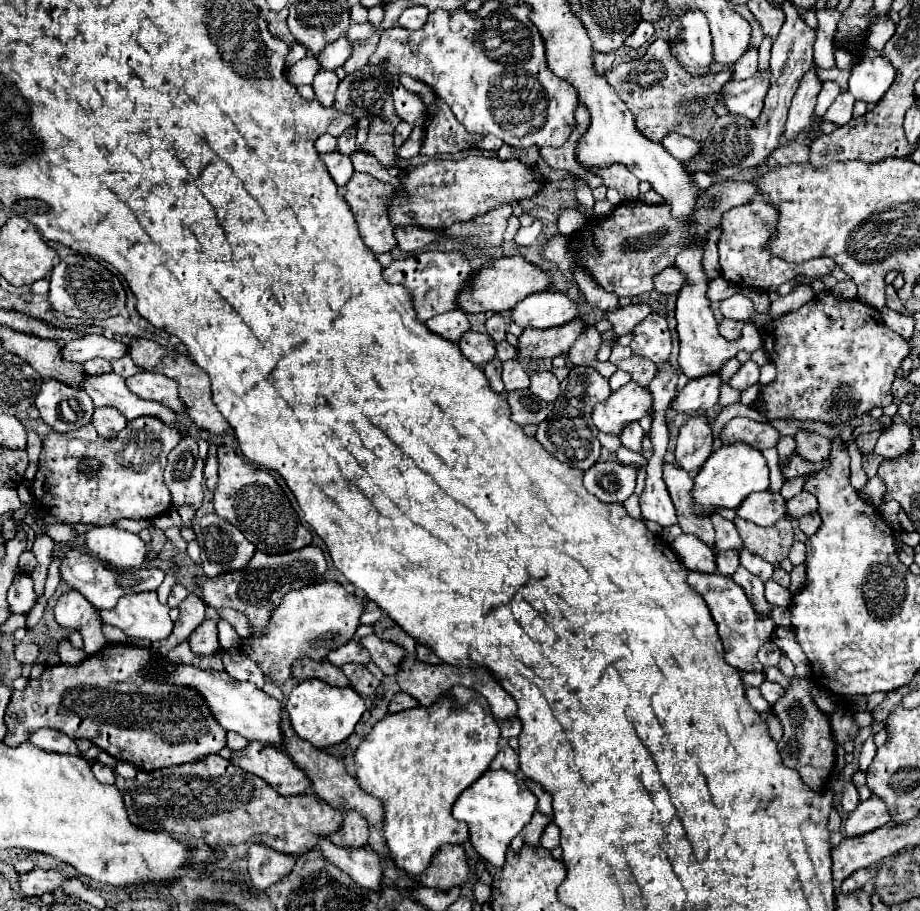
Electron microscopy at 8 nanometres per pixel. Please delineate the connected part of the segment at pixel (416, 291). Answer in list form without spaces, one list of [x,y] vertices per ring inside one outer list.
[[[423,252],[417,254],[417,260],[393,260],[385,270],[383,278],[389,284],[403,284],[409,288],[415,300],[415,312],[421,322],[445,314],[457,308],[459,292],[469,284],[473,268],[461,252]]]

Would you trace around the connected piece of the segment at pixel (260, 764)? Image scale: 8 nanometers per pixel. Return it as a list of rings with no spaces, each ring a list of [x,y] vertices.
[[[249,742],[245,748],[233,750],[231,764],[263,778],[281,796],[303,794],[311,784],[281,748],[263,746],[263,742]]]

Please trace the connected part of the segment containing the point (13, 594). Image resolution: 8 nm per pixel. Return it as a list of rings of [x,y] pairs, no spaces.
[[[27,576],[15,578],[15,582],[9,586],[7,592],[7,604],[11,614],[25,614],[35,604],[35,592],[33,592],[33,580]]]

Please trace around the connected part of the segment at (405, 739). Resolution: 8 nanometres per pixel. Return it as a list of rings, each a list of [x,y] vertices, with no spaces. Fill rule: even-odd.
[[[453,686],[427,708],[417,706],[405,712],[387,714],[373,726],[369,736],[359,744],[359,750],[355,752],[357,782],[367,794],[373,794],[385,804],[383,830],[397,868],[409,874],[421,874],[441,844],[459,844],[469,838],[469,828],[451,816],[451,808],[459,794],[489,768],[491,760],[499,752],[497,742],[499,726],[487,700],[465,686]]]

